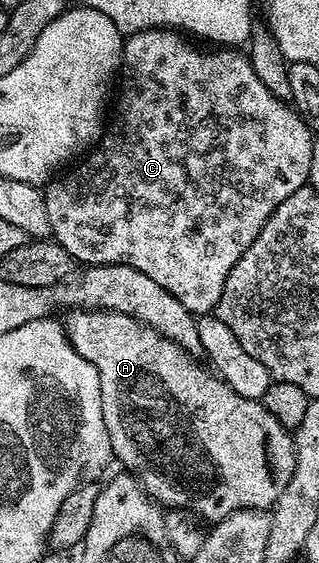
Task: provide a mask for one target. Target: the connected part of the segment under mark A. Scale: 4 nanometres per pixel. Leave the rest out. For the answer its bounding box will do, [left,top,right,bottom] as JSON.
[62,310,296,524]

